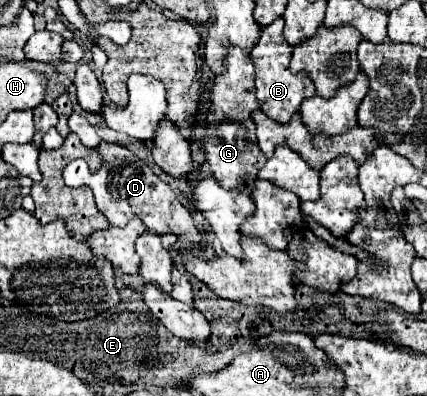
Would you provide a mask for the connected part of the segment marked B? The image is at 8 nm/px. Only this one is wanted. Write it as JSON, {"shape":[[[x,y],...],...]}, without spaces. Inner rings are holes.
{"shape":[[[276,17],[270,25],[266,25],[262,29],[258,43],[250,51],[250,55],[252,55],[254,65],[256,65],[256,97],[260,103],[260,111],[270,115],[270,119],[278,119],[278,121],[286,123],[286,119],[290,119],[290,115],[294,115],[294,111],[298,111],[302,99],[316,93],[316,87],[304,71],[298,71],[298,73],[290,71],[288,65],[290,65],[292,47],[284,39],[282,27],[284,27],[282,17]]]}

